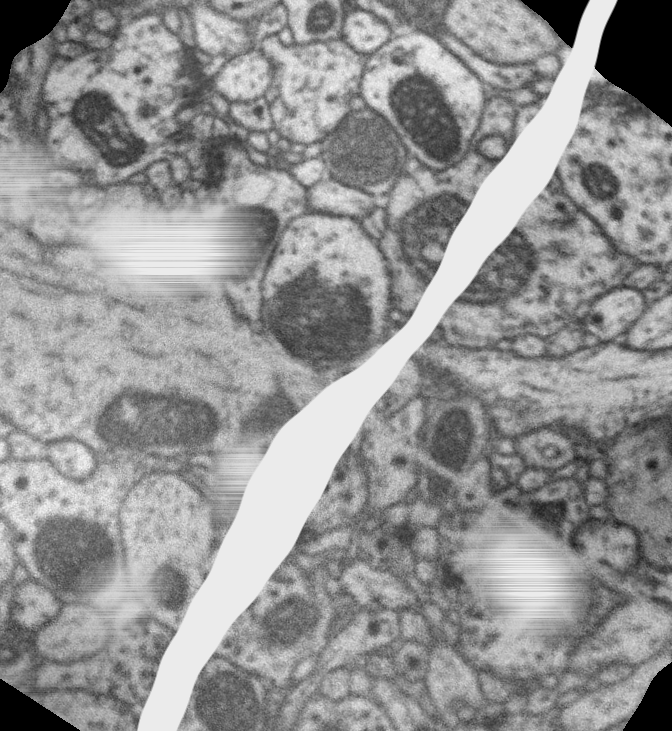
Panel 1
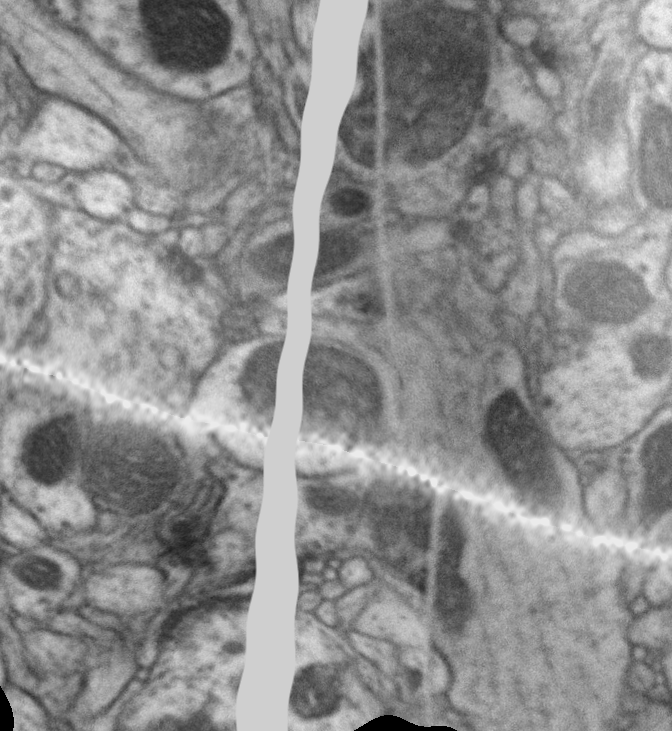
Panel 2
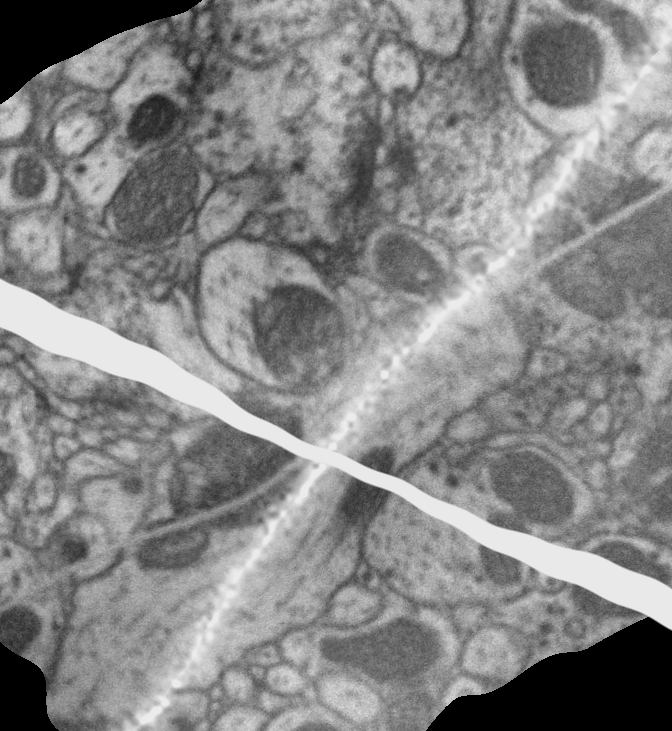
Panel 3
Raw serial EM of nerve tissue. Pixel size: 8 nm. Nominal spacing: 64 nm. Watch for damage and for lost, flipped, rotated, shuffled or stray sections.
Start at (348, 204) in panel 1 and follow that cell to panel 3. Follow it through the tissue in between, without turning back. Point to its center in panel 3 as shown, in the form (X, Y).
(223, 213)

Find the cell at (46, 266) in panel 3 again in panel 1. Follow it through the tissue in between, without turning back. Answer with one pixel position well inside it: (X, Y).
(247, 78)

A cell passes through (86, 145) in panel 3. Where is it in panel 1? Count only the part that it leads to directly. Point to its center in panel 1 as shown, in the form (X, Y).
(365, 34)

